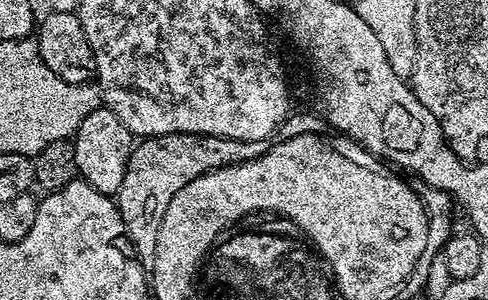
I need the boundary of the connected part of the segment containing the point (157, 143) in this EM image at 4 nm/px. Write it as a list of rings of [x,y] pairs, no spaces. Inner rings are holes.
[[[187,132],[139,139],[130,149],[128,166],[124,170],[124,182],[120,182],[116,197],[118,213],[122,215],[126,239],[133,255],[143,265],[149,266],[153,262],[156,254],[156,234],[160,230],[160,221],[164,219],[164,210],[168,210],[168,202],[172,202],[176,193],[184,190],[184,186],[188,186],[192,178],[200,178],[200,174],[224,166],[243,164],[245,160],[256,158],[263,150],[263,145],[256,142]]]

